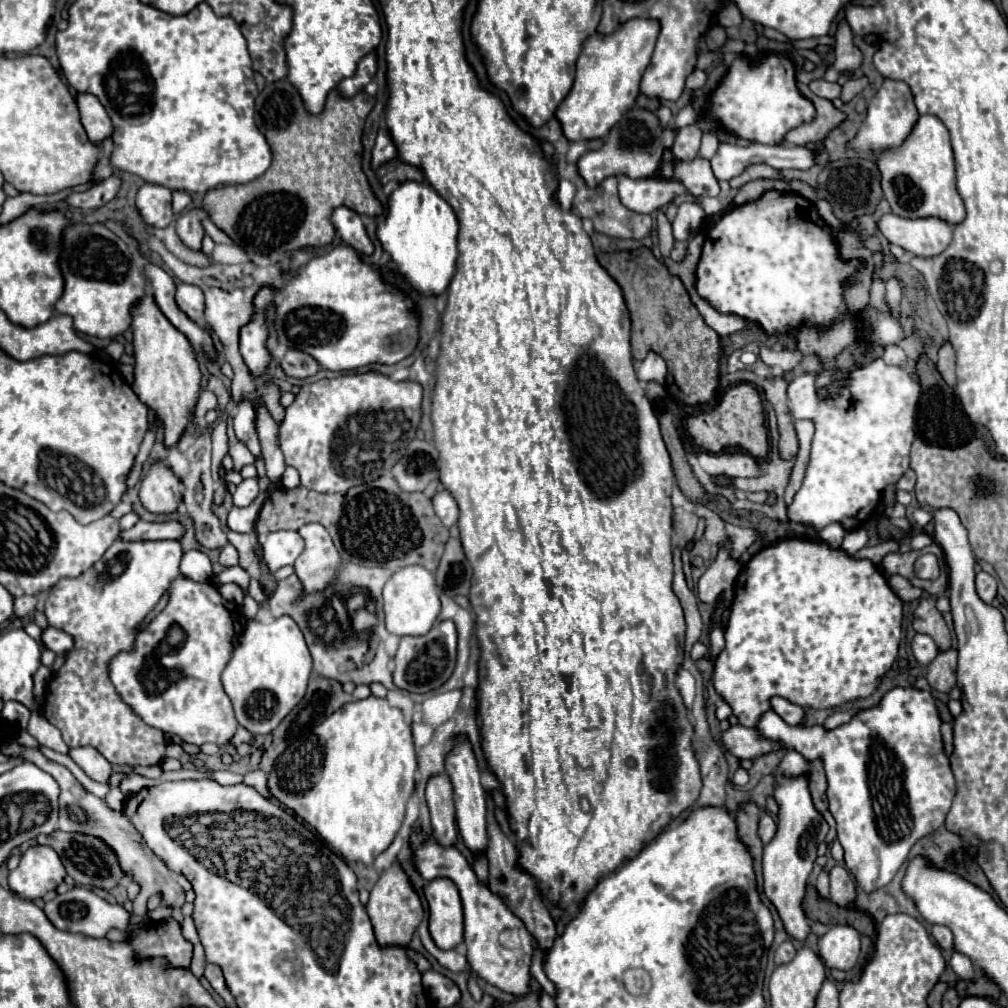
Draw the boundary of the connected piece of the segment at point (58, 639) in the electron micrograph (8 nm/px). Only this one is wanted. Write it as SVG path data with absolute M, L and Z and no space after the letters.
M48 627L46 631L42 631L42 641L56 655L70 651L74 647L74 637L62 629L56 629L56 627Z

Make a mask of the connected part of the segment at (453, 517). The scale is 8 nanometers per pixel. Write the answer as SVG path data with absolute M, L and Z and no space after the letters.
M438 491L432 499L432 505L434 505L434 513L440 517L440 521L446 527L452 527L458 523L458 505L448 491Z

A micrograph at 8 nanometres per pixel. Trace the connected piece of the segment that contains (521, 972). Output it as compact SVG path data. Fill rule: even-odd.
M412 833L412 843L416 847L416 865L420 875L428 881L438 877L452 879L460 891L464 903L464 943L468 945L468 963L472 971L478 973L490 985L502 989L504 993L510 995L526 993L530 981L530 959L534 953L534 945L524 923L506 907L506 903L498 895L494 895L486 885L478 881L472 865L468 863L468 859L464 859L464 855L456 847L444 849L424 833ZM506 931L508 939L518 937L520 941L514 949L506 947L500 941L502 933Z

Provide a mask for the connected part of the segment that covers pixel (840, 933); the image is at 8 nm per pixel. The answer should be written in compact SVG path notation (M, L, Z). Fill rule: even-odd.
M832 925L818 937L818 955L830 969L852 969L860 955L860 933L850 925Z

